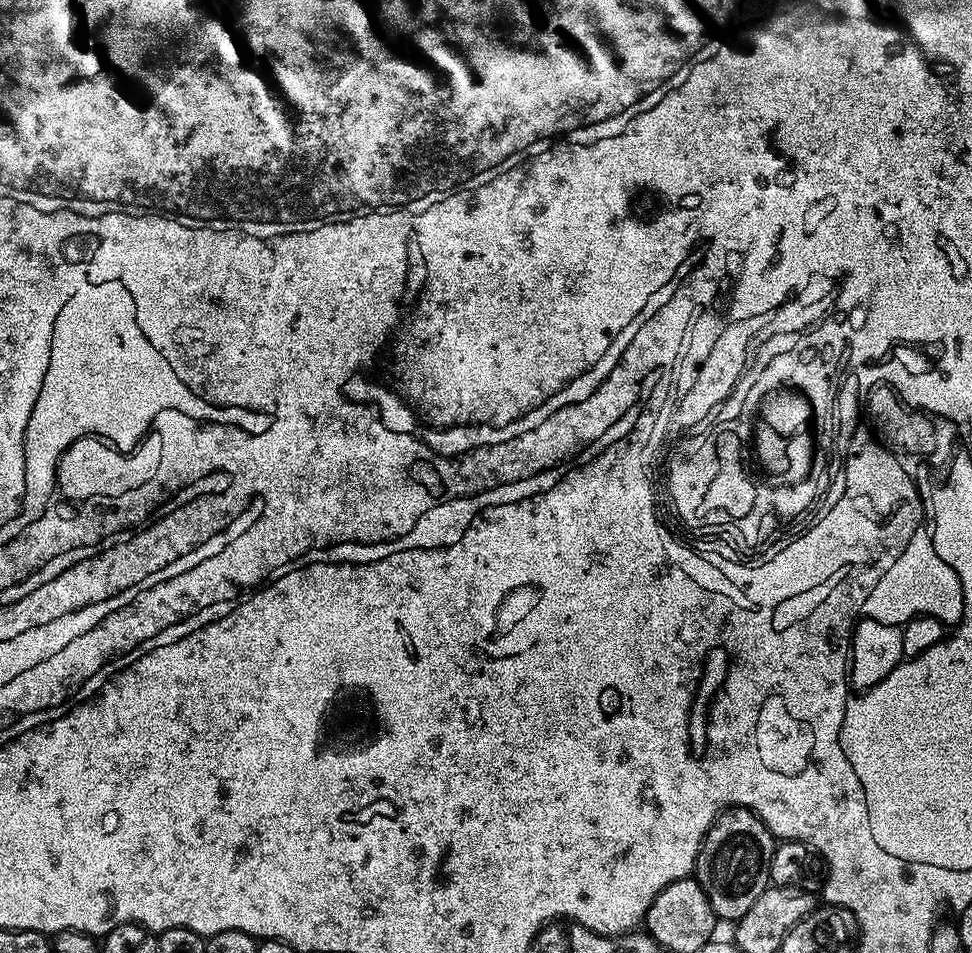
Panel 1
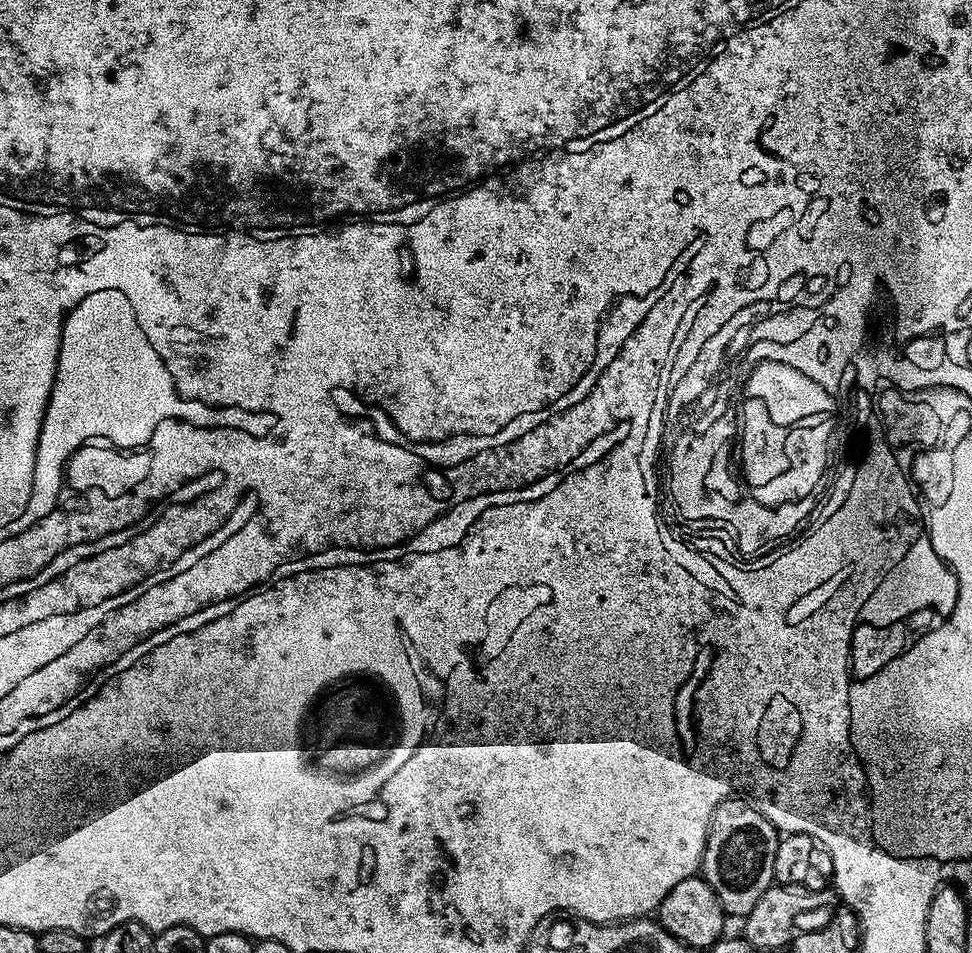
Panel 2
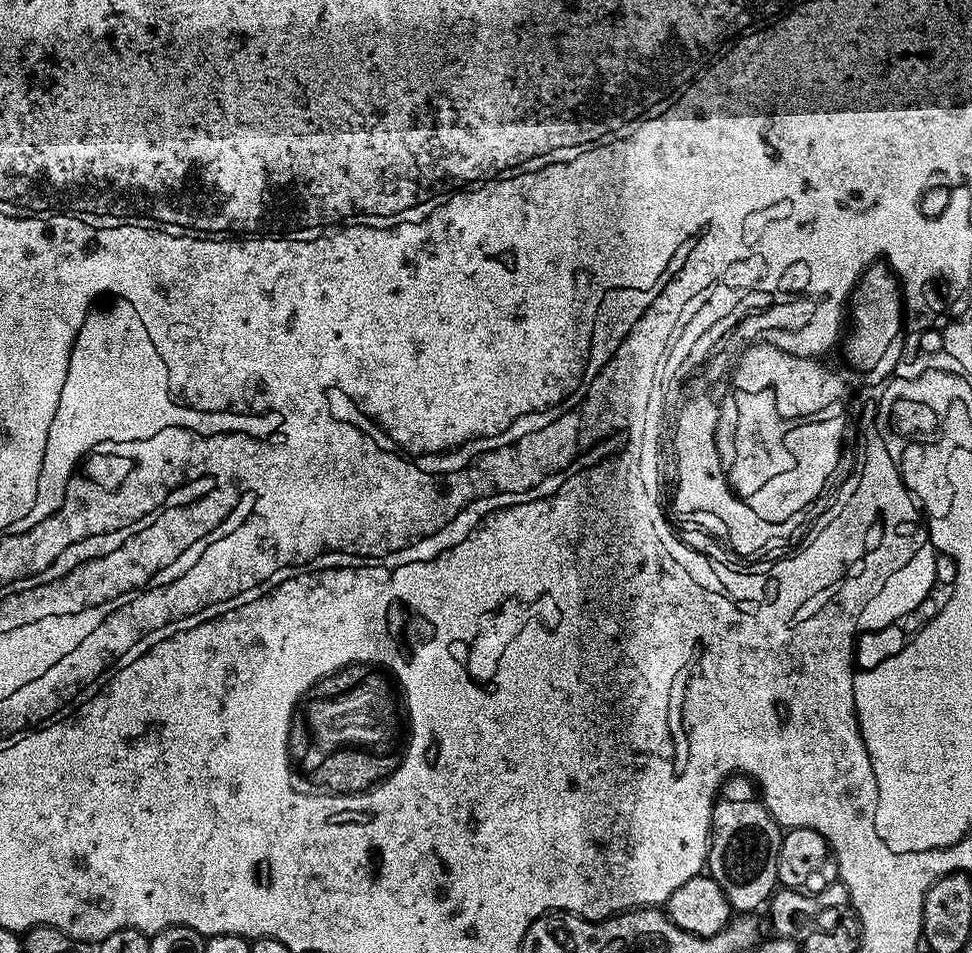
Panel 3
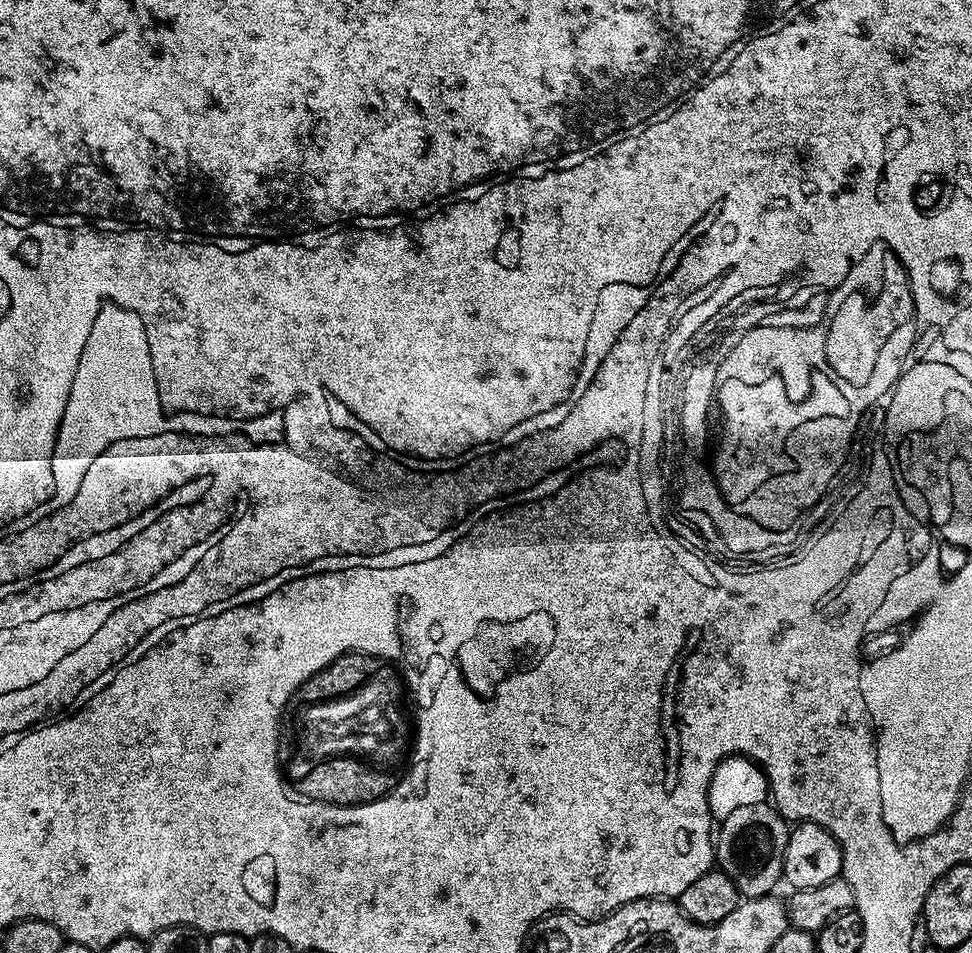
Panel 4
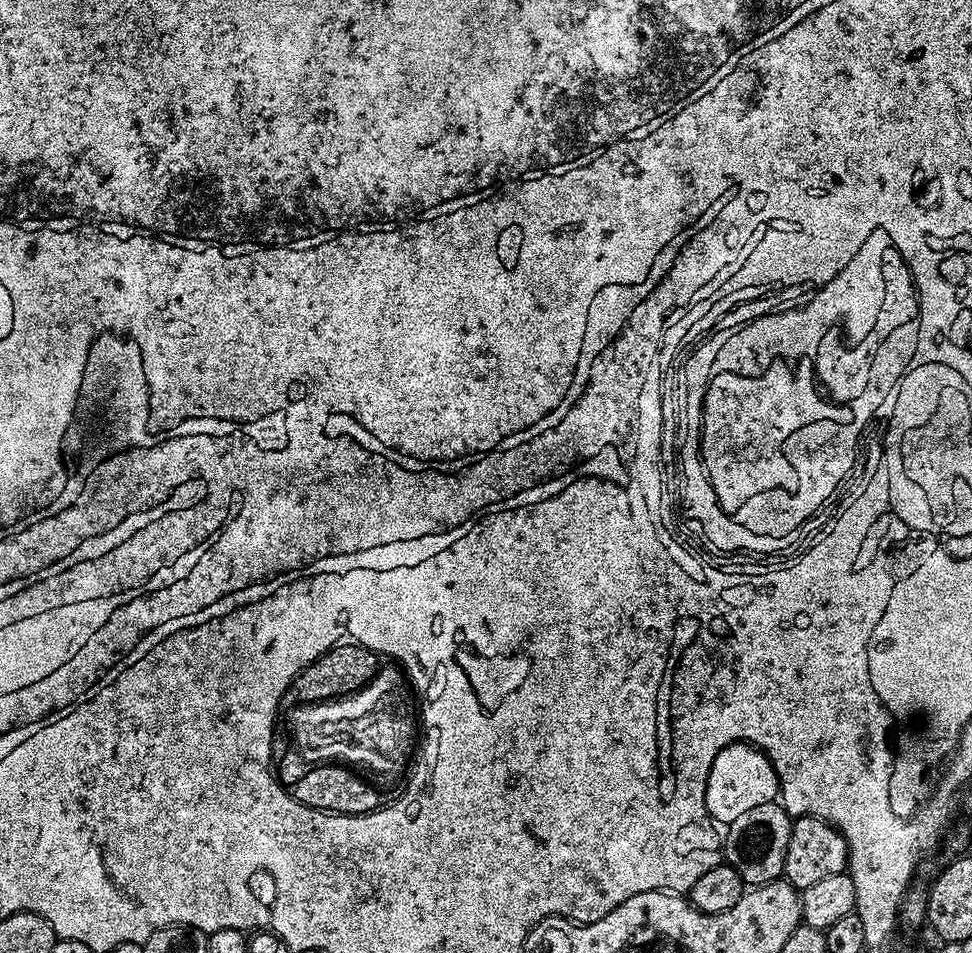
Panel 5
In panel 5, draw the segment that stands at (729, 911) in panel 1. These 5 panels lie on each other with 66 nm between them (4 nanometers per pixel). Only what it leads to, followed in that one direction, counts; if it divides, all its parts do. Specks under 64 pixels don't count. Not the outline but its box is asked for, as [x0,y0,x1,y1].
[722,802,793,885]

